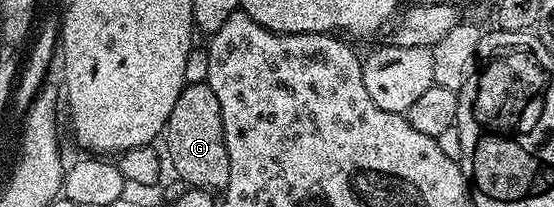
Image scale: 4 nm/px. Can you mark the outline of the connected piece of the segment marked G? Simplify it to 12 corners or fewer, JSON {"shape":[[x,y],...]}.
{"shape":[[186,84],[165,124],[168,164],[186,186],[224,190],[219,99]]}

